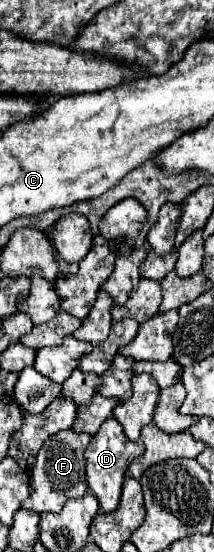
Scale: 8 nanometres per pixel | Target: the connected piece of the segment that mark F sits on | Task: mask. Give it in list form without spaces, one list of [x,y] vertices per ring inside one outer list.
[[[72,430],[58,432],[42,444],[34,468],[30,470],[30,496],[22,502],[24,510],[32,510],[36,514],[42,512],[60,512],[62,504],[70,498],[80,498],[86,494],[86,460],[84,450],[90,442],[88,434],[76,434]]]

